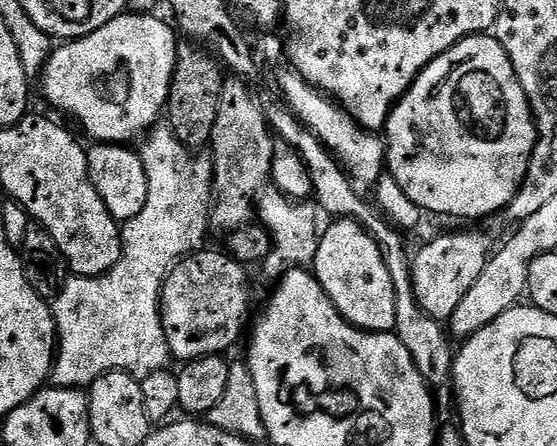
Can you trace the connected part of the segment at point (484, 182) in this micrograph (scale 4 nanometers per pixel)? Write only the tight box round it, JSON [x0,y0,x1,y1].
[387,35,537,217]

